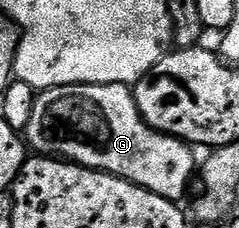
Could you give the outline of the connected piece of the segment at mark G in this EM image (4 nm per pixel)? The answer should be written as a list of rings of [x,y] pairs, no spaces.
[[[78,84],[39,91],[28,114],[26,142],[37,155],[56,156],[138,184],[179,203],[188,190],[198,158],[181,138],[159,134],[142,120],[132,90],[122,84]]]

